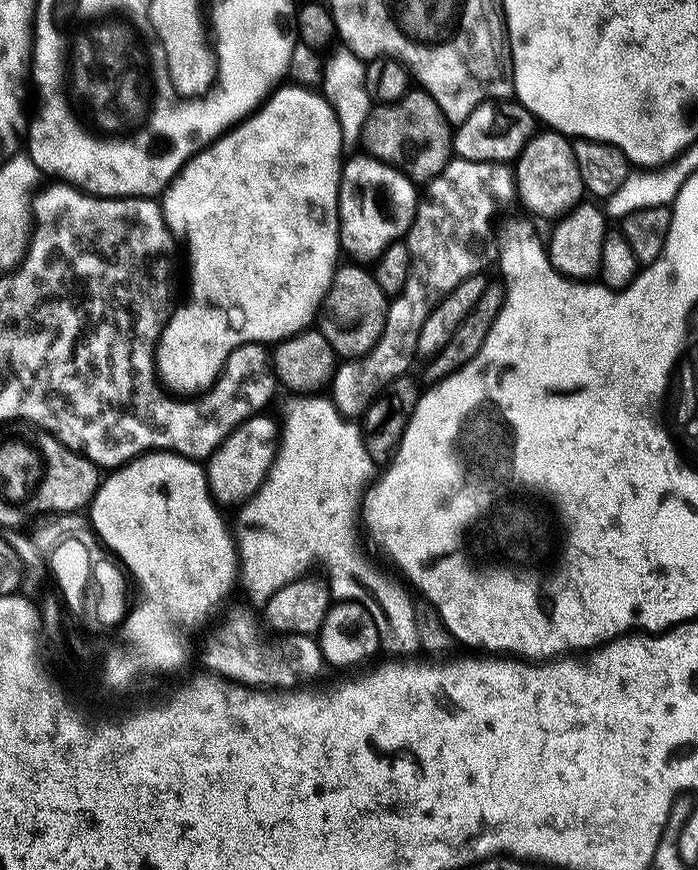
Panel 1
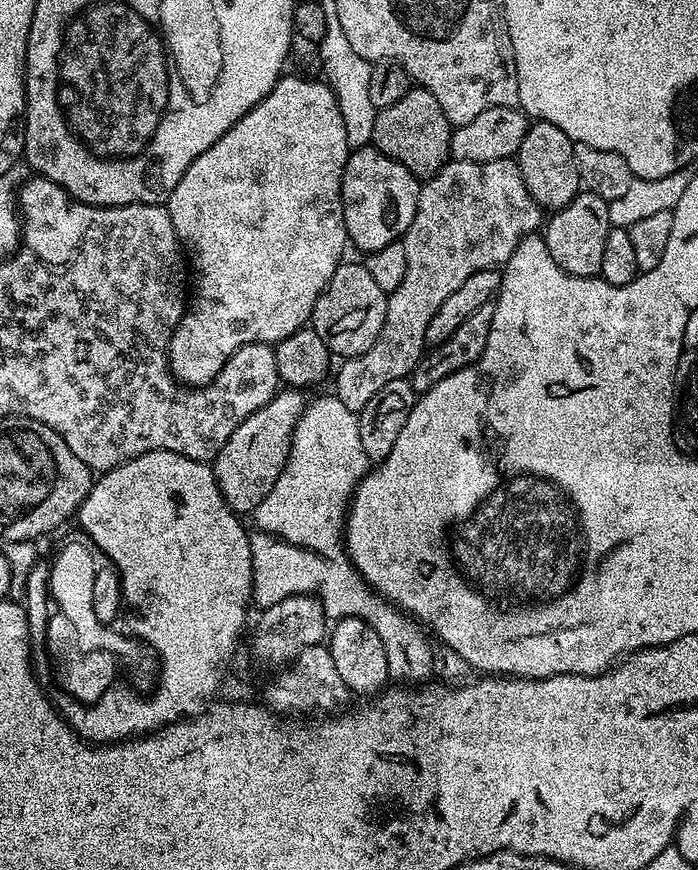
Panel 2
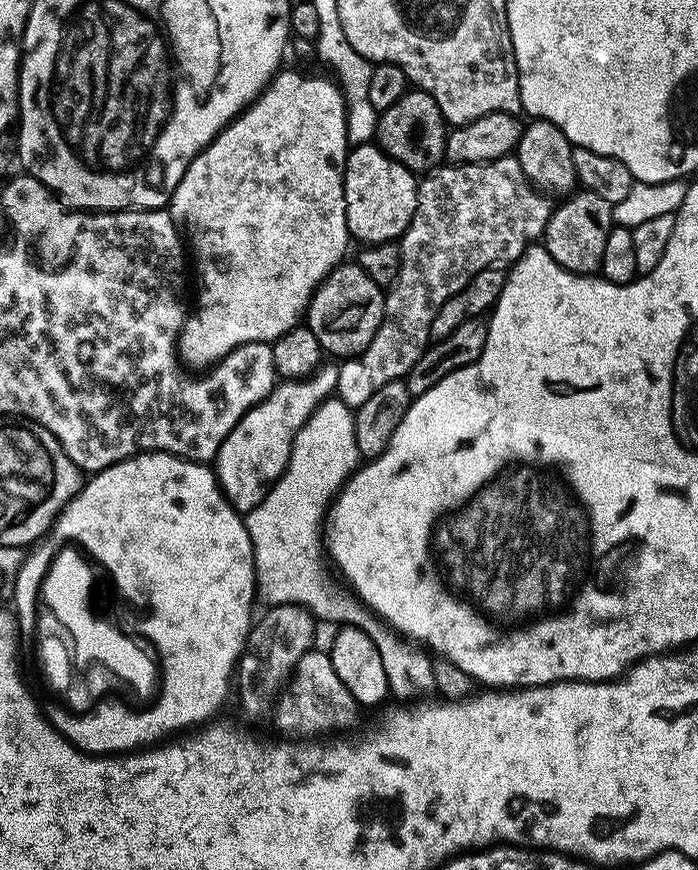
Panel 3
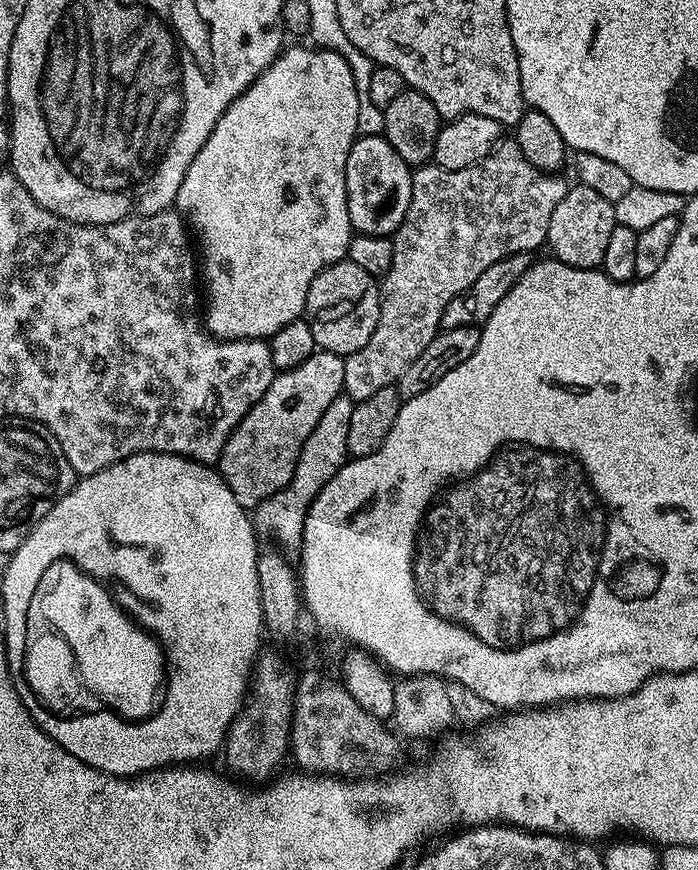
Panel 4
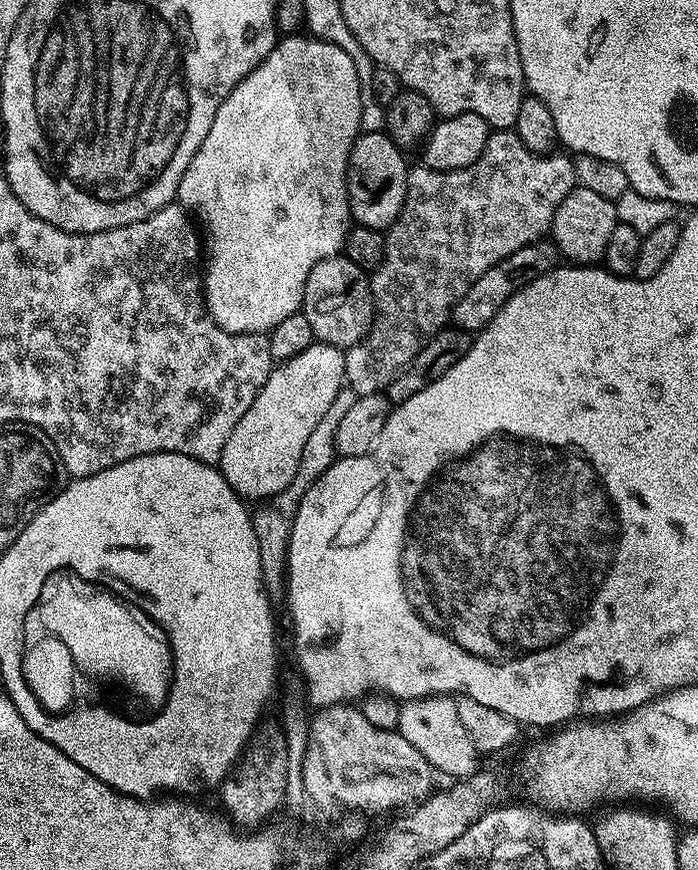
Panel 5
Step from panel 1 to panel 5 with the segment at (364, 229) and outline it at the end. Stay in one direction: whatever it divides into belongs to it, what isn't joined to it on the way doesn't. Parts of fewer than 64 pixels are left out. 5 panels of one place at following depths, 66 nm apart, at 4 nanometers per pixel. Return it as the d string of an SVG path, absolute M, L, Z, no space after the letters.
M361 132L348 155L348 210L351 219L361 228L387 230L398 218L402 202L408 189L409 161L404 161L405 153L383 132Z

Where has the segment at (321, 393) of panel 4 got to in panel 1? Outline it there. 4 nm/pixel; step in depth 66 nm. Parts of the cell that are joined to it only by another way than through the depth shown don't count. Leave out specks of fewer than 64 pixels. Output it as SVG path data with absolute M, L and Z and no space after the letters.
M268 414L254 415L239 424L206 460L208 488L212 491L212 498L217 505L240 506L250 499L267 480L277 447L278 424L277 421L272 421Z

